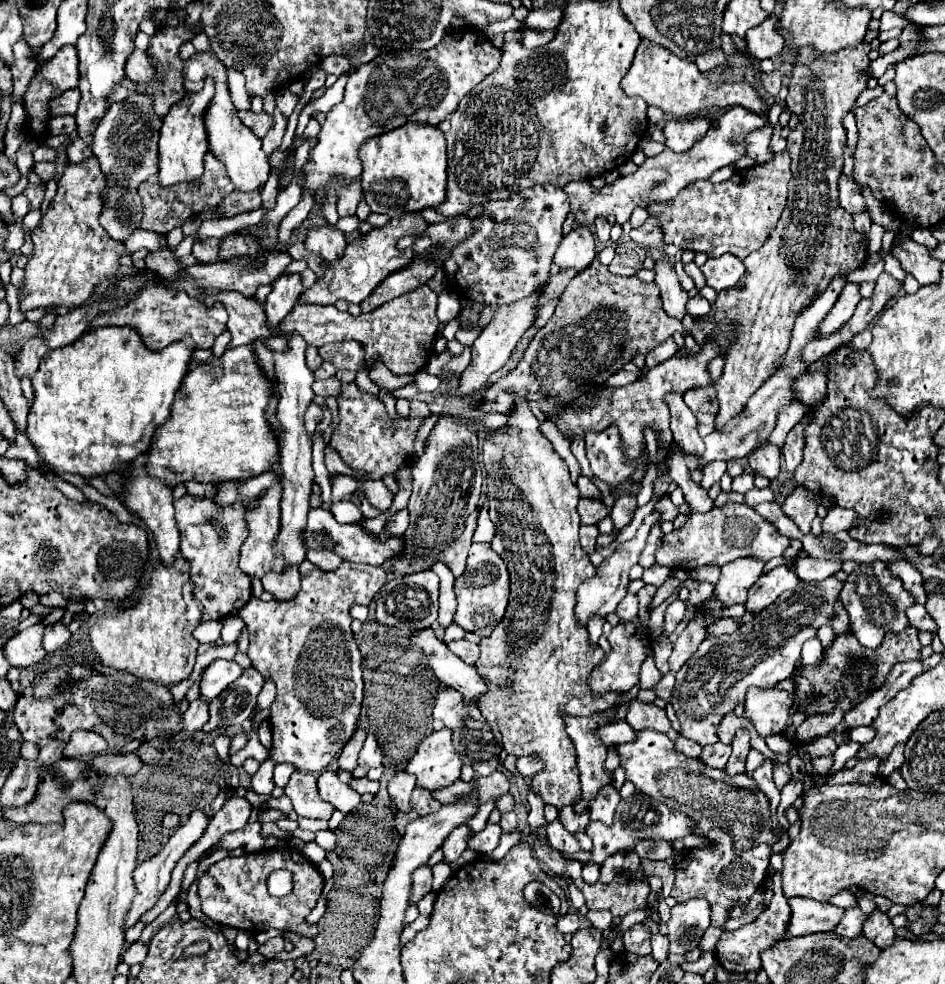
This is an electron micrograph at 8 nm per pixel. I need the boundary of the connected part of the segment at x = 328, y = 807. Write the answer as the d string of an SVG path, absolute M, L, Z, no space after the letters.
M295 770L293 780L285 786L285 794L291 798L295 812L301 818L323 818L329 820L333 814L333 804L321 800L317 792L317 780L309 772Z

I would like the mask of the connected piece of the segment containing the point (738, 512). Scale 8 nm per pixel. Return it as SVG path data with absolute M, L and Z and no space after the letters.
M727 502L723 508L713 508L707 514L689 514L687 522L663 536L663 546L657 550L657 564L671 570L683 568L693 570L699 566L723 566L741 556L755 556L761 560L771 560L781 556L789 546L789 538L781 536L773 524L763 520L747 504Z

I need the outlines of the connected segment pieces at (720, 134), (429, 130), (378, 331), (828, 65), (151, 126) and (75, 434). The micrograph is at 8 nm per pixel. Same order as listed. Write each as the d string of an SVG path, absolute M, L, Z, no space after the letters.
M731 108L727 110L707 132L707 136L703 140L699 140L697 144L693 144L693 148L689 148L687 152L681 152L681 154L675 154L673 150L665 148L659 156L653 156L653 158L647 158L635 174L629 174L629 176L619 176L613 184L607 184L603 188L593 188L589 184L589 180L577 180L577 182L569 182L563 190L567 192L569 200L571 200L571 214L575 218L575 224L577 226L593 226L595 220L599 216L607 218L609 214L615 216L615 224L623 226L631 212L641 206L641 208L647 208L651 204L657 204L657 202L665 202L665 200L671 200L673 196L677 196L677 192L681 188L685 188L685 184L693 182L693 180L707 180L715 170L723 168L723 166L731 166L735 164L739 158L745 158L747 156L747 142L745 138L761 128L765 124L765 120L747 110L747 108Z
M405 124L393 132L369 138L359 148L363 162L363 194L371 212L399 218L421 208L437 208L445 200L447 154L445 136L431 124Z
M425 284L405 296L393 298L391 302L383 304L381 308L351 316L349 312L339 312L335 306L313 306L313 304L297 304L283 322L277 324L277 334L301 334L309 346L323 346L327 342L341 342L341 340L357 340L367 350L367 362L375 354L381 354L385 366L393 374L417 374L425 368L427 356L431 354L431 346L437 336L439 320L435 314L437 308L437 294Z
M859 46L853 50L841 50L829 56L821 56L821 60L809 60L809 52L801 52L795 60L795 70L789 82L787 108L799 118L799 126L787 136L787 152L791 156L791 172L793 178L789 182L789 200L787 208L781 214L775 230L769 234L767 242L749 254L745 262L745 276L727 290L717 294L715 316L717 324L735 322L737 324L737 340L731 342L729 352L725 356L725 368L721 378L713 384L719 400L719 414L715 418L715 430L723 430L727 422L731 422L737 414L741 414L747 406L747 400L773 376L779 364L785 358L789 348L791 330L795 318L813 302L813 296L829 284L829 280L837 272L845 272L845 268L859 268L867 260L867 238L853 228L853 218L841 208L837 200L837 184L843 172L843 150L845 150L845 128L843 118L847 112L855 108L859 94L867 88L869 82L869 50L861 50Z
M133 94L129 100L115 102L93 134L93 154L107 176L103 190L103 212L99 216L99 222L105 232L119 242L125 242L139 228L143 220L143 200L137 188L159 170L157 144L163 120L155 114L151 100L153 98L149 94Z
M109 326L87 332L73 344L49 352L49 356L41 360L37 376L33 376L35 402L27 420L27 438L47 470L59 476L67 472L79 474L85 480L109 474L129 476L131 462L147 452L157 426L169 420L173 396L187 374L193 350L189 340L179 340L161 352L149 352L129 326Z

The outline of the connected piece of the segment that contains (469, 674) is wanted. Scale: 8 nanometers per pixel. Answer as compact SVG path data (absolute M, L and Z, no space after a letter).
M433 628L415 630L409 636L409 644L417 646L425 654L425 660L435 678L441 680L445 686L457 688L465 696L465 700L477 702L477 696L487 690L475 666L463 662L459 656L449 652L447 644L435 636Z

